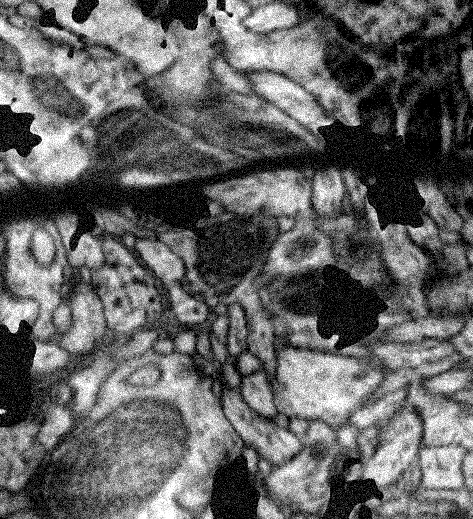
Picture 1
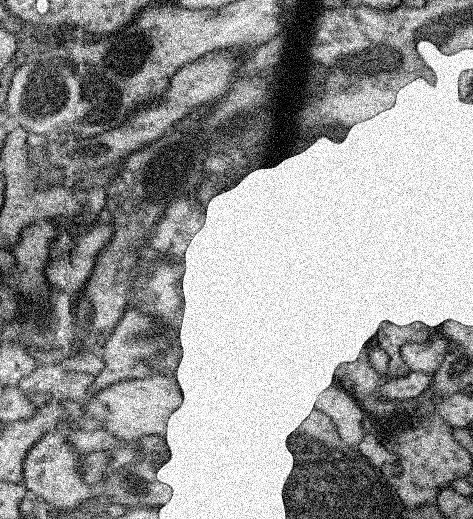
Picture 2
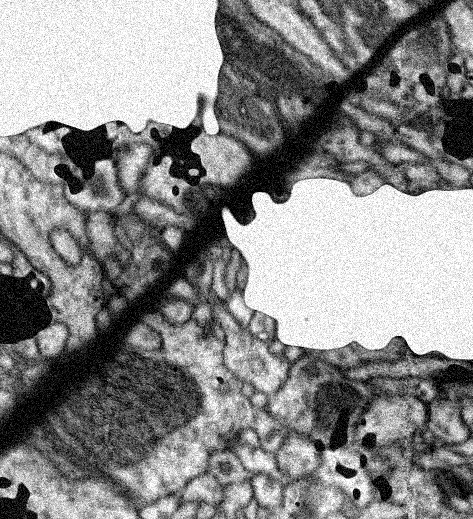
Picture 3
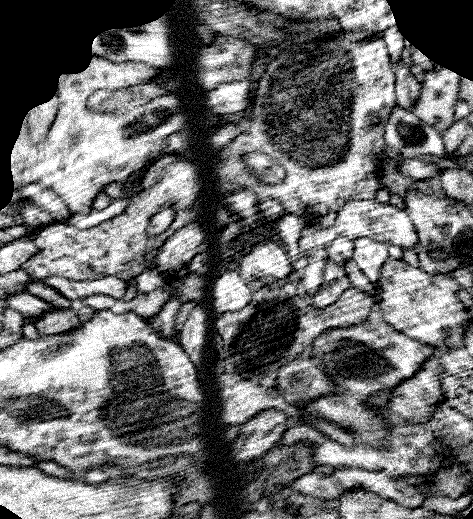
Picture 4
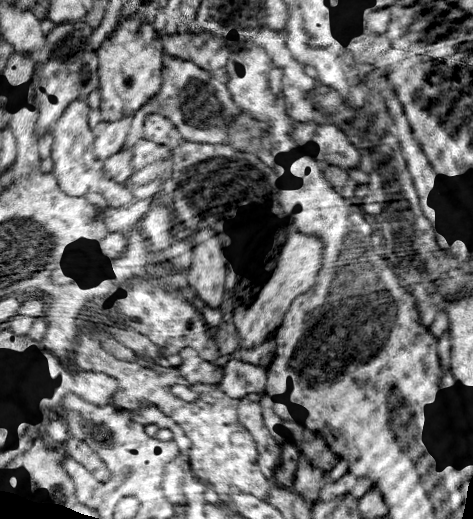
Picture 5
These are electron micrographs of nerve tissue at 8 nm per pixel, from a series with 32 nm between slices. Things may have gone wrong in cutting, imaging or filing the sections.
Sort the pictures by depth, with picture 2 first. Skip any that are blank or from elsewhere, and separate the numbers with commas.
2, 1, 4, 5, 3

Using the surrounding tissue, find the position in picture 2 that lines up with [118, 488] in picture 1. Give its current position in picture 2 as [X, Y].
[312, 511]

